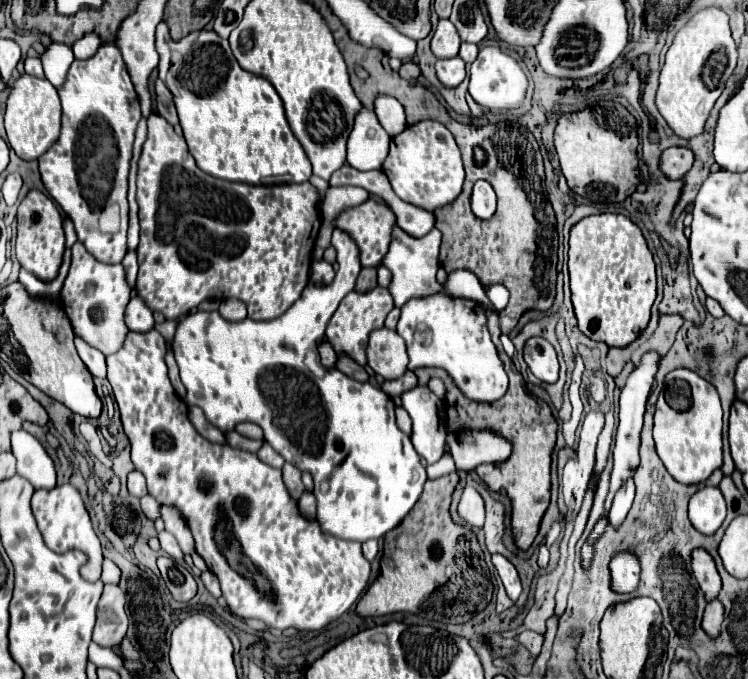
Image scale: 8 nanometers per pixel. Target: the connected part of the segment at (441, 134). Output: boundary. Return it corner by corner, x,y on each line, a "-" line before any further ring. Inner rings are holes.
436,120
418,122
394,136
390,140
390,154
382,164
382,170
388,176
396,196
426,210
436,210
438,206
450,204
460,194
464,182
460,150
450,130

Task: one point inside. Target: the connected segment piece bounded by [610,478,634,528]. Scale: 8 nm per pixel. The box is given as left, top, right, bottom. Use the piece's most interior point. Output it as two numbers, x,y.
622,501

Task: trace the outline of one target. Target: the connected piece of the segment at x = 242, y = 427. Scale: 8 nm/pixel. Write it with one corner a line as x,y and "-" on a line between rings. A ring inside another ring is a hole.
242,422
234,428
238,434
246,436
246,438
252,438
252,440
262,440
264,434
262,434
262,428
258,424
252,424
252,422

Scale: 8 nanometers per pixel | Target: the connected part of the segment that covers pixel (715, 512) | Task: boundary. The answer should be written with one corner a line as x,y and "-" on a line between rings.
706,486
690,498
688,506
692,526
702,534
714,534
726,518
726,502
718,488

